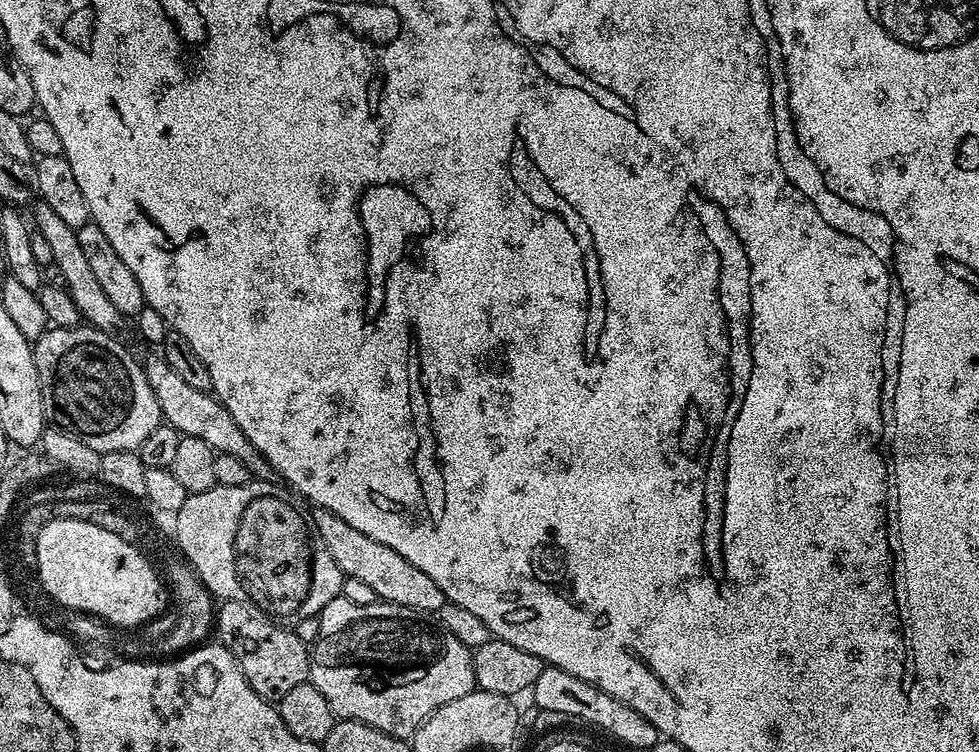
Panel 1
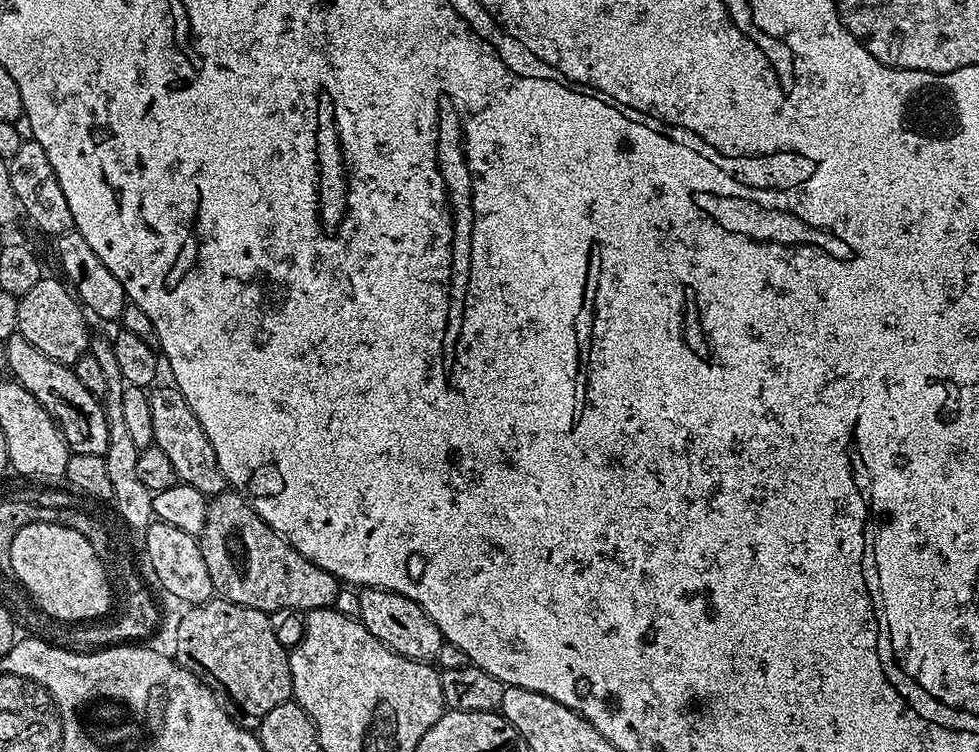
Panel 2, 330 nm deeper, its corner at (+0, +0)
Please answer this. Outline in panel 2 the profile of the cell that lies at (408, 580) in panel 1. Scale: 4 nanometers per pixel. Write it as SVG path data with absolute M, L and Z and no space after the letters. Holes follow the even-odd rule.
M362 588L359 589L359 594L358 619L366 626L366 630L370 630L370 634L374 634L374 638L378 638L390 650L411 660L435 661L438 650L446 641L438 626L434 626L434 622L426 614L426 610L418 606L418 602L381 588Z

